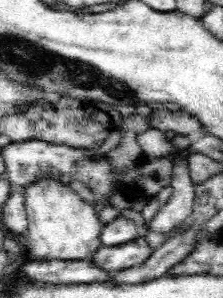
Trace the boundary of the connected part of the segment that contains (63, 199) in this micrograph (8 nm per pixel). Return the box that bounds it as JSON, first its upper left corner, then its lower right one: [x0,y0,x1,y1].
[20,174,102,260]

